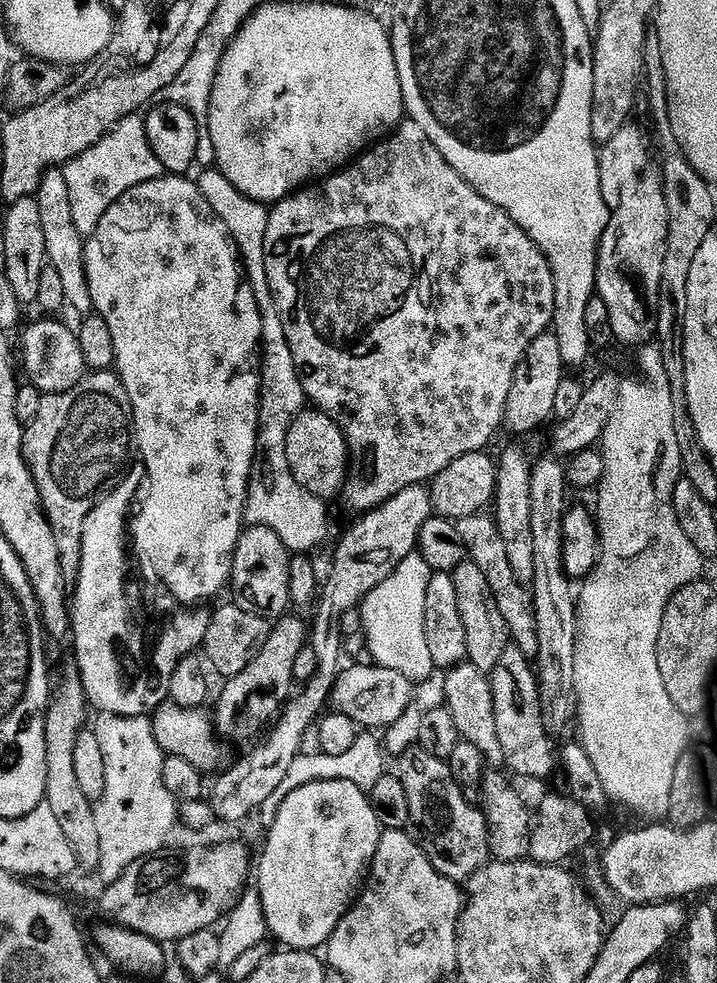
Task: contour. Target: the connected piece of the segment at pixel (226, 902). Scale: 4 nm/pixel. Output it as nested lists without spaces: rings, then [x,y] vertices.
[[[239,842],[214,846],[181,856],[160,854],[155,858],[144,860],[141,864],[131,865],[116,884],[107,885],[103,889],[105,892],[100,904],[108,911],[107,919],[138,934],[146,934],[151,940],[161,942],[169,942],[168,940],[177,942],[188,935],[197,934],[198,931],[215,929],[236,907],[249,883],[250,864],[248,868],[248,852],[243,846],[244,844]]]

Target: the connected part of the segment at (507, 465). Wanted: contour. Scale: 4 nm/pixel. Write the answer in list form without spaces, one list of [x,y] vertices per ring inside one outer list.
[[[512,444],[503,450],[501,456],[498,456],[497,469],[494,522],[502,534],[511,569],[516,577],[528,582],[535,574],[531,532],[531,484],[534,471],[525,448],[520,444]]]

